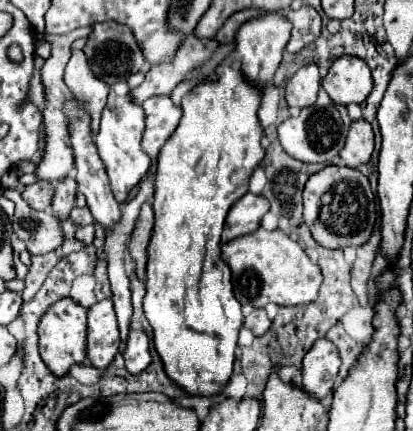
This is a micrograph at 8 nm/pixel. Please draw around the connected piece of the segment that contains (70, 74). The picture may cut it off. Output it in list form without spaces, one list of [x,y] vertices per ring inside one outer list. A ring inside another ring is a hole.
[[[73,50],[73,56],[71,56],[71,60],[67,64],[67,70],[65,70],[65,84],[83,104],[87,104],[87,110],[91,114],[93,138],[95,138],[97,130],[99,130],[101,112],[107,104],[109,86],[105,82],[99,82],[93,76],[93,72],[87,64],[87,58],[81,50]]]

